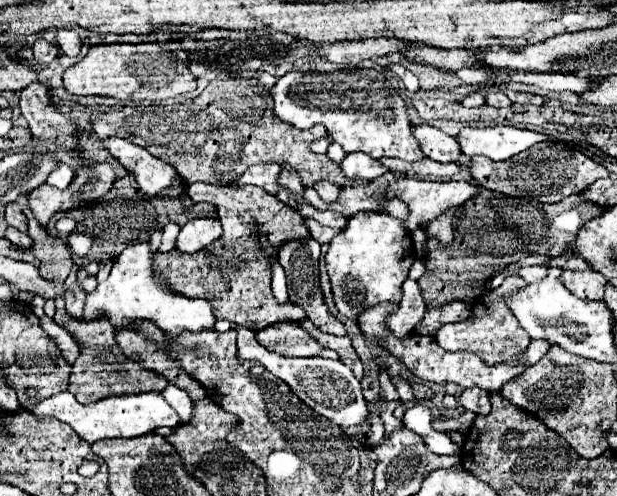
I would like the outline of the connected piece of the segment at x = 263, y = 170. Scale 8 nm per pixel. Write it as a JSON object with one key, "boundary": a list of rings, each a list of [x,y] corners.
{"boundary":[[[257,164],[257,166],[249,166],[249,168],[241,174],[241,178],[237,180],[237,184],[239,184],[239,186],[243,186],[243,184],[259,186],[259,188],[263,188],[265,192],[273,194],[275,198],[279,198],[281,202],[289,204],[293,210],[299,212],[301,206],[299,206],[297,198],[295,198],[295,194],[293,194],[289,188],[285,188],[285,186],[279,184],[279,170],[281,170],[279,164]]]}

